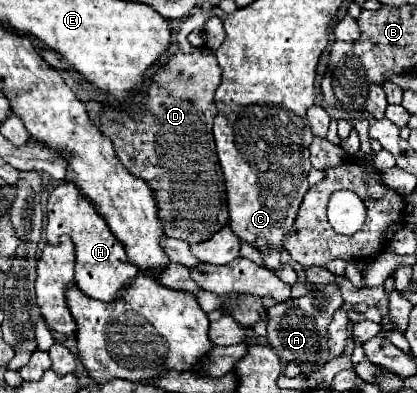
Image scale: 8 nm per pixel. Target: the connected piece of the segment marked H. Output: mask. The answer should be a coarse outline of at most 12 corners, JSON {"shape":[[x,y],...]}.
{"shape":[[72,182],[48,196],[46,238],[70,236],[74,280],[114,300],[138,266]]}

